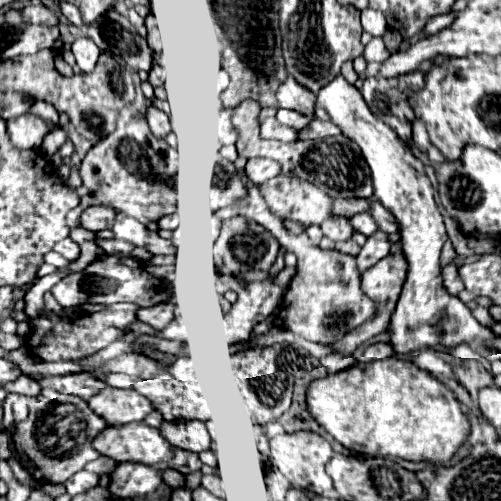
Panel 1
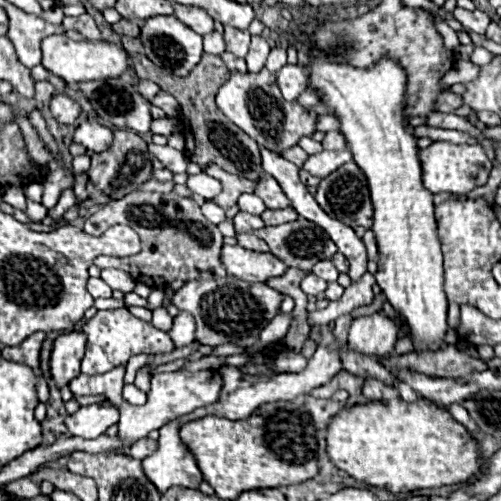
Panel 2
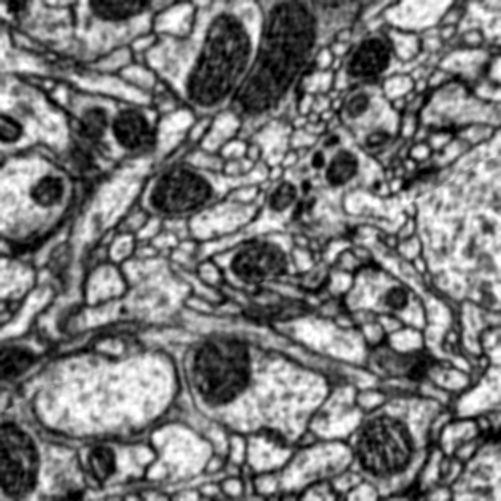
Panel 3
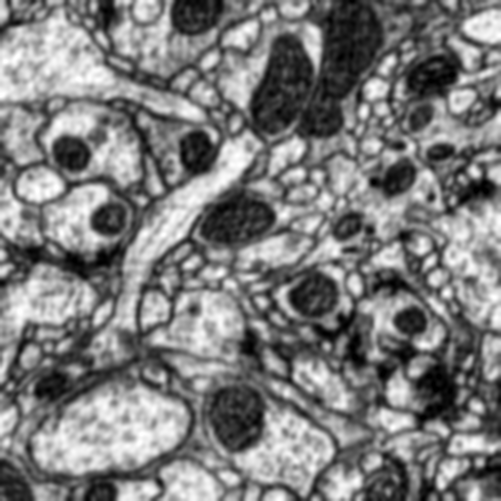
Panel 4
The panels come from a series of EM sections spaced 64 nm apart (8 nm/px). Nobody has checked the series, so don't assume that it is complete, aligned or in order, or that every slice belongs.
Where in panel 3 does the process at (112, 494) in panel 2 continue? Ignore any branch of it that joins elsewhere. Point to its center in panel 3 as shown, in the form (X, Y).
(392, 445)

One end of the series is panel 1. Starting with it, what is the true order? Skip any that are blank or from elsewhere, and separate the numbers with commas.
1, 4, 3, 2

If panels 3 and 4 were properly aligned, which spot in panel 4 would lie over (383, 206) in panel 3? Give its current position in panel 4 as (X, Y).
(439, 217)

